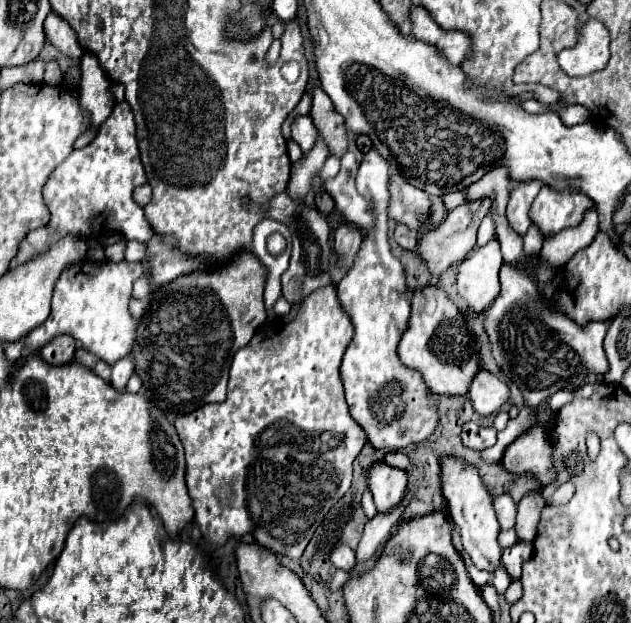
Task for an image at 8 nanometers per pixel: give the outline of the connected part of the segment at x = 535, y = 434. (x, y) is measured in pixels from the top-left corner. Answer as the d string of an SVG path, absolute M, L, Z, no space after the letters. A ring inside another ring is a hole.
M534 426L526 434L518 436L506 448L500 464L506 472L512 470L512 474L530 472L540 480L542 486L546 486L548 482L554 482L556 478L552 454L554 454L554 448L542 434L542 428Z

